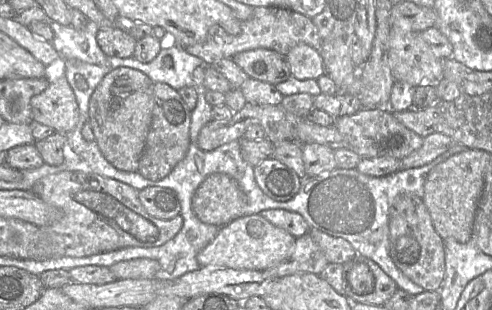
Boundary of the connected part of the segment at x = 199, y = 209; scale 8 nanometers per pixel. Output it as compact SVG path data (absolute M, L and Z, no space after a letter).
M223 173L207 176L192 198L193 212L200 221L218 227L243 217L245 204L237 182Z

